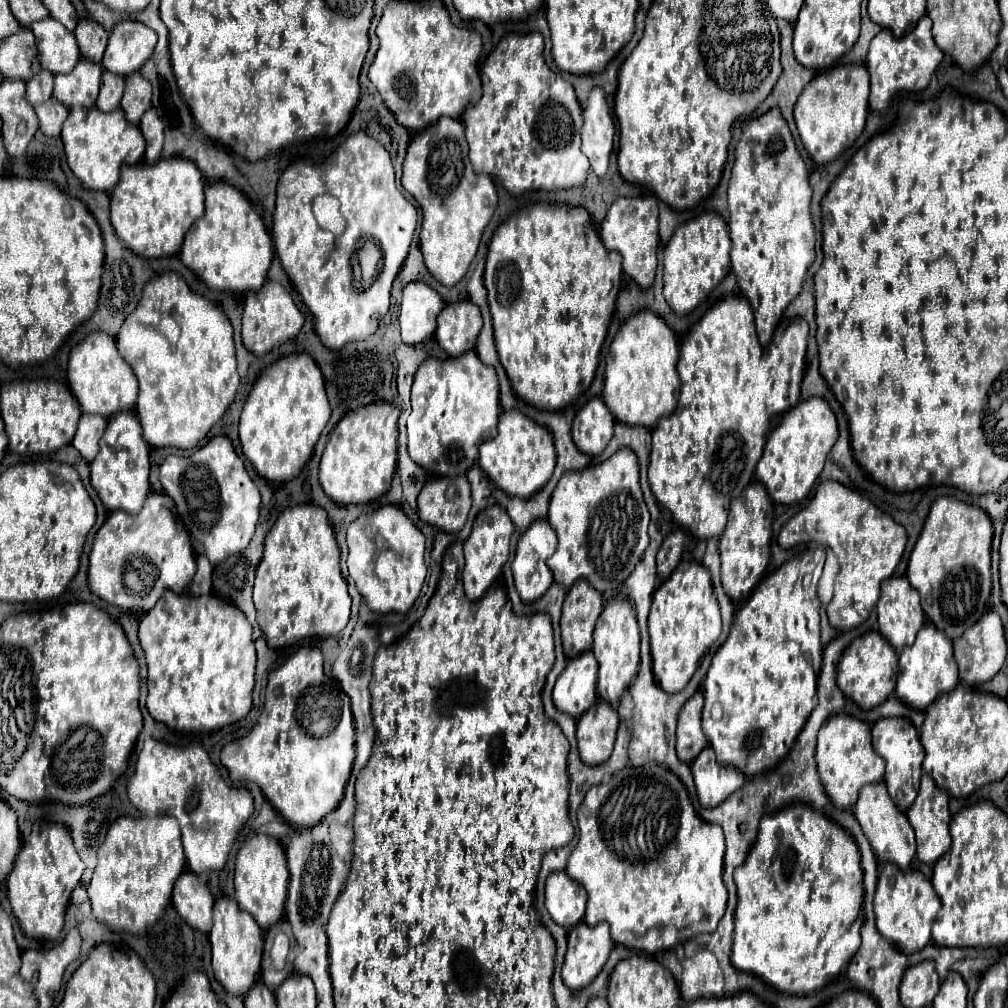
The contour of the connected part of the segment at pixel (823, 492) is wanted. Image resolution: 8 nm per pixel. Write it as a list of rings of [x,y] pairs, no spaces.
[[[822,481],[816,487],[814,497],[808,505],[782,525],[778,535],[778,545],[790,549],[798,543],[818,541],[830,547],[840,563],[840,573],[834,585],[834,597],[826,607],[830,625],[836,631],[850,631],[866,621],[870,609],[876,605],[880,595],[880,583],[892,577],[900,563],[906,547],[906,531],[896,525],[894,519],[878,509],[870,499],[852,491],[838,481]]]

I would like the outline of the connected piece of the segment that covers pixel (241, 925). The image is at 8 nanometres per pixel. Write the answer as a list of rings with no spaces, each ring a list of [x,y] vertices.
[[[220,897],[214,903],[212,909],[212,931],[210,931],[210,943],[212,943],[212,969],[218,983],[232,995],[246,995],[252,983],[258,979],[260,973],[260,959],[262,959],[262,929],[258,923],[240,909],[236,899]]]

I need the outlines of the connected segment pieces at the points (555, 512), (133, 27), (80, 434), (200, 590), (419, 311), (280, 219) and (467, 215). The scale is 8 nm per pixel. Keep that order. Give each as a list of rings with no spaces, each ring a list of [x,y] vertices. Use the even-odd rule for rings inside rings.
[[[624,447],[598,465],[580,471],[566,471],[560,483],[556,485],[556,491],[552,493],[548,521],[558,533],[558,549],[548,559],[548,567],[554,575],[554,581],[562,587],[572,587],[574,581],[584,579],[600,593],[614,593],[630,577],[636,563],[642,559],[644,549],[648,547],[650,513],[646,509],[638,483],[636,453]]]
[[[120,21],[110,31],[102,67],[126,77],[144,65],[144,61],[152,55],[154,45],[156,33],[150,27],[138,21]]]
[[[82,415],[72,445],[80,451],[86,461],[92,461],[98,453],[98,441],[106,429],[106,417],[102,415]]]
[[[196,555],[196,565],[198,565],[198,571],[190,583],[190,593],[208,595],[212,593],[212,565],[206,555]]]
[[[412,281],[404,287],[400,305],[400,333],[408,345],[422,343],[436,329],[436,317],[442,311],[442,297],[422,281]]]
[[[364,131],[352,133],[326,161],[314,163],[312,159],[297,159],[288,165],[288,169],[280,175],[278,179],[278,195],[276,195],[276,211],[274,211],[274,227],[272,227],[272,239],[274,239],[274,249],[276,255],[282,261],[284,271],[296,285],[298,293],[302,295],[304,303],[314,315],[314,327],[318,337],[328,349],[342,349],[350,341],[360,341],[376,333],[380,319],[386,315],[390,307],[390,289],[392,281],[398,275],[406,255],[408,247],[416,229],[416,207],[396,189],[394,181],[394,169],[388,151],[370,135]],[[320,195],[332,195],[340,201],[342,217],[346,221],[346,231],[338,238],[332,233],[322,231],[314,217],[312,217],[312,203]],[[362,239],[374,239],[384,253],[384,267],[378,275],[378,295],[376,295],[376,285],[372,285],[372,291],[354,291],[352,287],[352,267],[350,259],[354,255],[354,249],[358,249],[358,243]]]
[[[444,117],[412,137],[404,159],[402,187],[416,199],[424,213],[420,249],[428,271],[442,285],[454,287],[476,257],[482,231],[498,201],[492,177],[476,175],[470,165],[464,127],[458,119]]]

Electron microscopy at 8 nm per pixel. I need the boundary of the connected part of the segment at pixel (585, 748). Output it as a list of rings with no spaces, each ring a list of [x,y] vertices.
[[[600,699],[578,719],[578,751],[586,765],[604,763],[614,747],[618,731],[618,713],[616,709]]]

